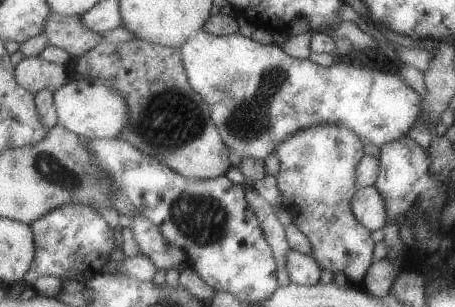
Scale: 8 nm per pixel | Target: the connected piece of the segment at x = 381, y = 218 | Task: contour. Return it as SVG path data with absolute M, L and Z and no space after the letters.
M374 185L358 188L351 200L351 209L355 219L371 233L388 223L385 200Z

